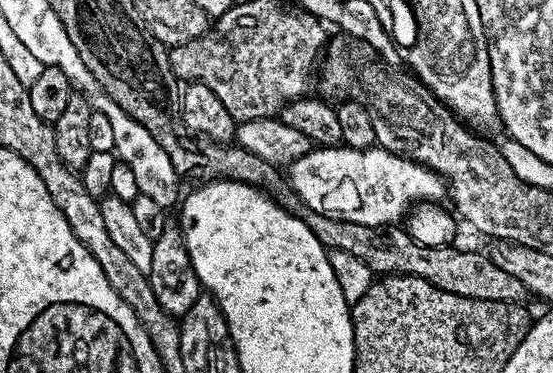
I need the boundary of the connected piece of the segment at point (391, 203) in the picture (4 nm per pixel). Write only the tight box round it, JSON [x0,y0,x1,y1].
[288,145,448,227]

